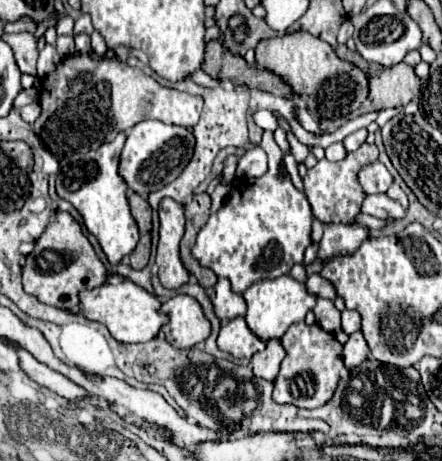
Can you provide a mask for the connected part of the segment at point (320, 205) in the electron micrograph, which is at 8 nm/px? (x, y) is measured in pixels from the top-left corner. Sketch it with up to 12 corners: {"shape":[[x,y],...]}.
{"shape":[[362,144],[304,176],[314,216],[350,224],[364,192],[358,170],[378,158]]}

